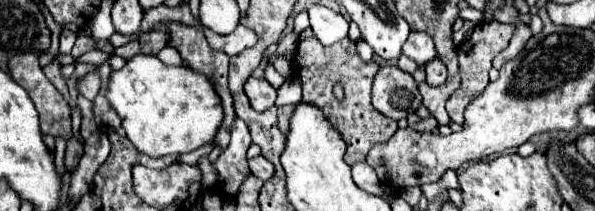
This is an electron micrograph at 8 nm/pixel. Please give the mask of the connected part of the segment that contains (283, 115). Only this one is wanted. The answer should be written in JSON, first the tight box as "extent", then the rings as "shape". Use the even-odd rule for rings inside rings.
{"extent":[278,105,294,135],"shape":[[[288,105],[288,107],[280,107],[278,109],[278,127],[280,131],[286,135],[288,133],[288,123],[290,123],[290,115],[294,111],[294,105]]]}

